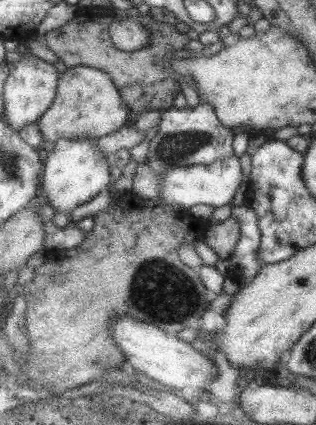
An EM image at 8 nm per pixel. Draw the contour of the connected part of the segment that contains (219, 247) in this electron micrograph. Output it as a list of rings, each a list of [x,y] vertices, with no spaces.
[[[229,217],[222,222],[212,222],[205,229],[202,242],[213,249],[219,259],[228,259],[236,247],[238,238],[238,222],[233,217]]]

